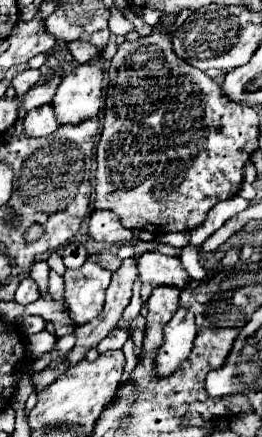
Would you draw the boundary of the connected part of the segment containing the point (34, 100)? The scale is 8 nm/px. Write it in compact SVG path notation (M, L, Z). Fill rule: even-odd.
M59 68L51 76L51 80L47 84L41 84L41 86L31 88L31 92L27 92L27 96L25 96L25 108L31 110L31 108L37 108L41 104L51 104L51 100L55 96L55 90L57 90L57 86L61 82L61 78L63 78L63 70Z

